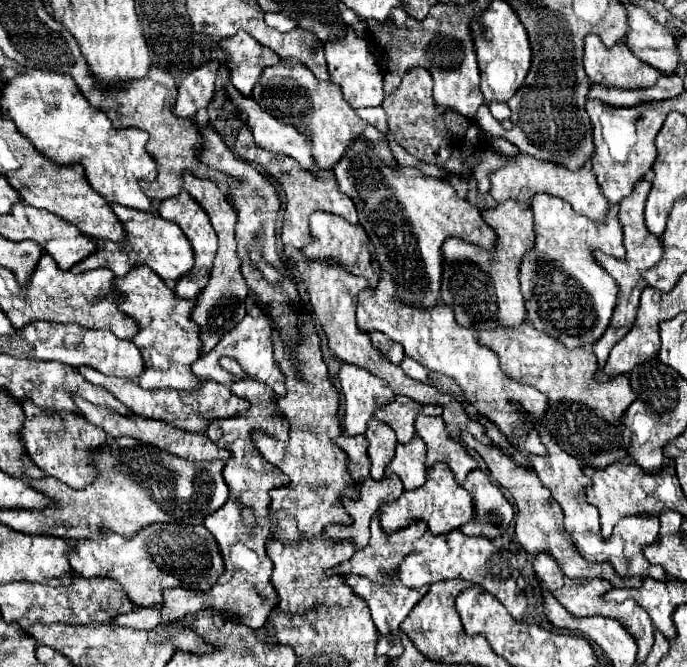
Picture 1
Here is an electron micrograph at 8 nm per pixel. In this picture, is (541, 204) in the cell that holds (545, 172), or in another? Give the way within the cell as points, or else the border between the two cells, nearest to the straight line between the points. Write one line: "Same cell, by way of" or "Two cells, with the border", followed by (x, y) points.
Two cells, with the border (529, 204), (532, 197), (538, 193), (555, 195), (570, 203), (576, 213), (597, 222), (605, 219), (610, 207)

